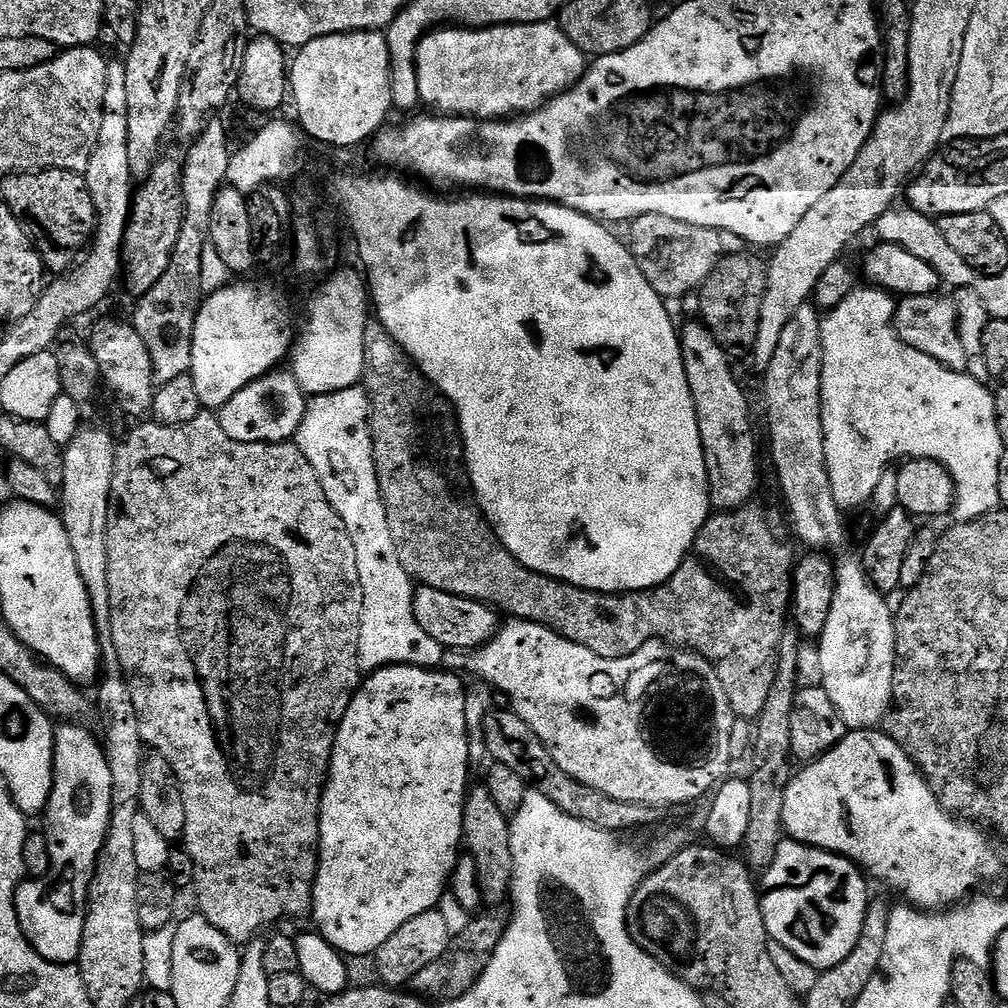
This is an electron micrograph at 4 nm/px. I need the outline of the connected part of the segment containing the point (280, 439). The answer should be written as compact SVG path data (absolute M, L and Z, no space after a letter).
M273 370L254 382L250 382L242 390L238 390L238 394L234 394L234 398L230 398L230 402L226 402L226 406L219 409L220 425L222 430L226 430L226 434L230 434L230 438L234 438L234 442L283 444L291 441L302 426L302 418L306 414L308 402L309 397L304 395L302 386L298 386L296 377L291 371Z

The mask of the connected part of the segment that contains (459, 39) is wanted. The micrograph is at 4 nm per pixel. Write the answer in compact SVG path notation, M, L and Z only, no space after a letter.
M552 22L440 26L425 34L416 46L414 89L420 95L421 102L432 107L429 109L433 113L499 120L535 112L553 96L559 96L574 87L584 77L585 71L586 53L570 42L568 35Z

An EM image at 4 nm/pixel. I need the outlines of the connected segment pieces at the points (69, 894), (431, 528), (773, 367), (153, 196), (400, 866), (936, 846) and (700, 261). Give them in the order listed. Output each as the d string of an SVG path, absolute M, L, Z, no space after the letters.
M64 722L55 729L56 733L56 753L54 754L54 762L52 763L52 793L48 799L46 816L52 821L46 827L46 835L48 837L48 845L50 846L50 870L46 870L44 876L28 878L21 883L16 890L16 915L20 917L20 929L24 932L24 936L34 946L34 950L38 954L42 954L42 958L46 958L55 964L76 964L80 958L82 950L82 934L86 926L86 914L88 913L88 891L92 885L92 874L96 870L96 863L100 857L100 851L104 845L104 839L108 833L108 827L112 821L112 779L110 778L110 766L108 759L104 753L101 741L88 728L83 728L80 722Z
M369 326L366 330L366 346L364 347L364 378L362 381L362 387L368 391L369 397L372 402L372 414L370 417L370 423L372 425L372 445L374 446L374 462L376 463L376 473L378 474L378 486L380 487L380 497L382 502L386 506L386 518L390 522L390 534L394 534L394 546L398 550L398 562L402 562L402 566L406 570L406 574L412 577L413 581L417 585L425 584L426 586L434 586L434 590L442 590L446 594L454 594L455 596L461 596L467 600L477 600L483 604L488 604L492 608L496 609L497 613L503 614L505 617L513 620L525 620L526 622L534 622L535 624L541 624L546 626L550 630L554 630L562 638L566 638L570 642L574 642L578 646L586 646L586 650L590 650L594 654L598 654L598 658L626 658L630 654L634 654L637 650L644 645L645 640L663 640L665 642L671 641L676 646L687 646L691 651L698 653L699 656L705 656L712 664L712 669L718 674L718 682L722 682L722 690L726 690L726 698L730 702L733 713L741 720L747 720L749 722L755 721L757 716L762 714L762 706L766 706L766 698L770 698L770 686L774 686L774 678L776 677L776 663L778 662L778 654L780 653L780 643L782 642L782 634L786 631L786 625L790 620L790 605L792 603L792 574L794 571L794 559L792 560L792 548L786 541L780 540L780 536L776 533L776 528L772 525L772 520L768 517L768 512L764 508L752 508L753 506L745 506L742 508L736 508L733 512L716 512L709 515L707 522L702 526L702 530L696 536L696 543L692 545L692 550L689 552L687 558L680 563L680 569L673 574L672 579L667 584L659 584L657 588L647 588L644 592L591 592L585 588L579 588L573 584L567 584L561 580L555 580L550 578L546 574L538 574L534 570L530 570L526 566L522 566L522 562L518 562L518 558L514 558L514 554L510 554L510 550L506 550L506 546L502 546L502 542L496 536L496 532L492 529L492 525L489 524L487 518L484 516L484 512L480 508L480 505L476 502L476 497L472 491L472 481L468 478L468 470L464 462L464 441L460 439L460 426L456 423L456 410L452 404L448 401L444 395L439 392L435 386L426 379L426 377L420 372L419 368L409 360L408 355L400 349L394 342L394 338L390 338L390 334L385 328L379 326Z
M811 303L803 304L790 318L774 358L763 373L764 404L768 407L768 444L772 447L772 464L776 467L776 480L792 519L796 536L812 550L840 548L844 544L845 513L834 502L834 492L830 490L830 474L826 466L826 442L822 430L822 316Z
M168 154L161 155L145 180L139 181L132 193L132 213L124 235L124 259L122 284L128 287L133 298L154 290L158 278L166 274L174 246L178 246L178 234L182 234L184 221L184 191L182 190L182 164Z
M395 664L389 668L379 668L361 683L355 698L350 702L346 714L336 731L336 741L332 747L332 761L328 767L328 781L324 783L324 796L320 799L320 861L316 867L316 881L312 891L310 916L316 919L315 927L320 935L330 942L345 957L371 957L383 944L390 942L410 918L426 914L437 907L444 892L449 891L452 871L462 855L464 838L464 802L468 798L468 764L470 765L470 737L466 722L466 684L451 670L415 668L405 664Z
M852 730L837 742L832 749L820 756L816 760L805 763L804 768L795 773L792 781L786 786L786 803L782 805L782 822L785 833L791 839L797 840L799 844L809 844L811 848L820 848L824 852L832 852L835 856L843 856L845 860L851 860L857 868L863 870L873 881L885 880L892 884L896 892L901 892L903 899L913 908L921 910L948 910L961 902L967 901L973 895L975 888L980 888L983 884L988 884L991 880L996 880L1004 872L1004 856L988 841L989 833L983 827L969 822L963 818L957 819L951 812L945 812L944 807L938 802L938 798L932 792L932 787L924 780L924 775L916 769L916 764L890 738L883 730Z
M666 214L640 216L631 221L629 228L632 229L626 235L626 243L638 262L638 270L642 270L646 282L654 286L657 294L665 298L695 293L706 278L710 278L726 252L725 237L716 229L690 226L686 222L678 222L678 218L666 218Z

